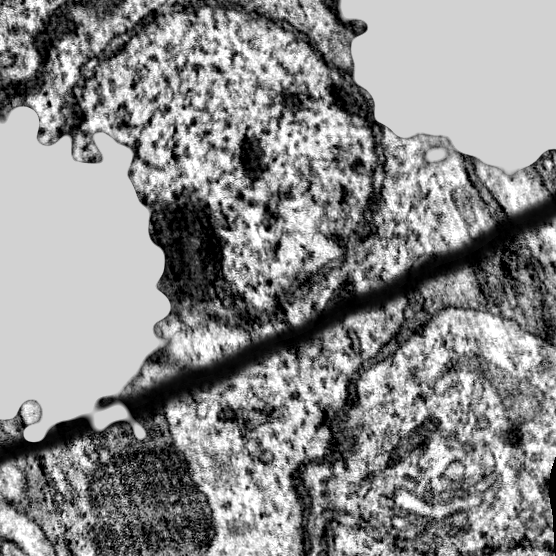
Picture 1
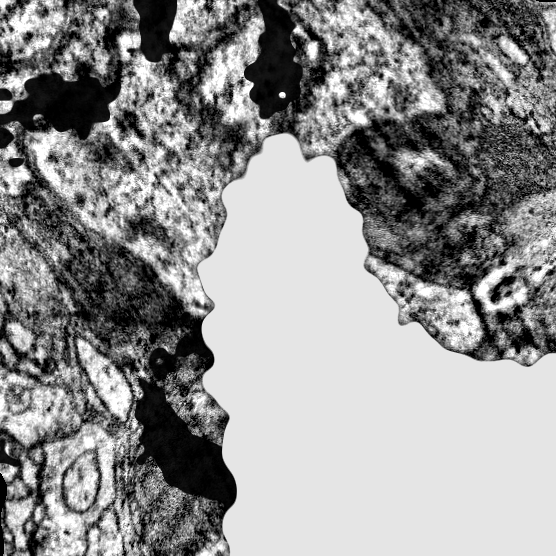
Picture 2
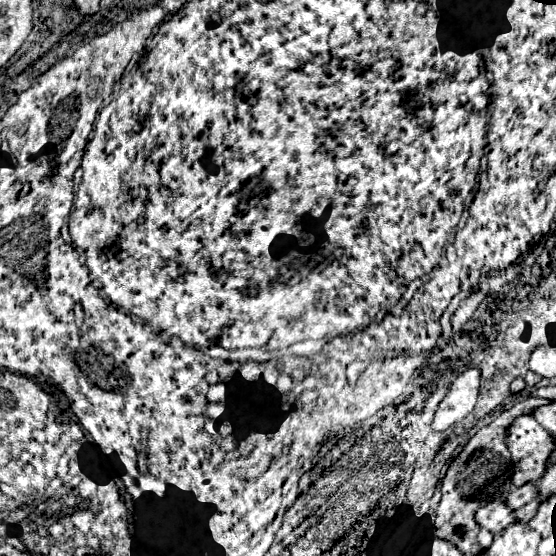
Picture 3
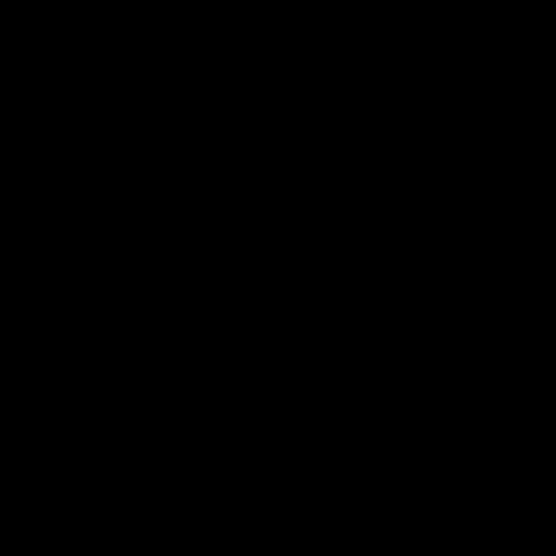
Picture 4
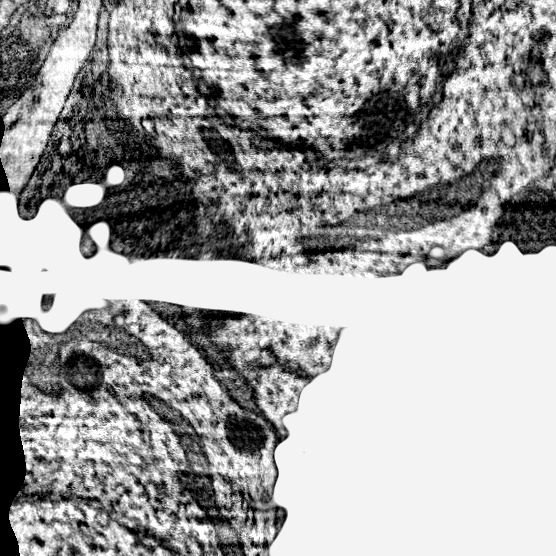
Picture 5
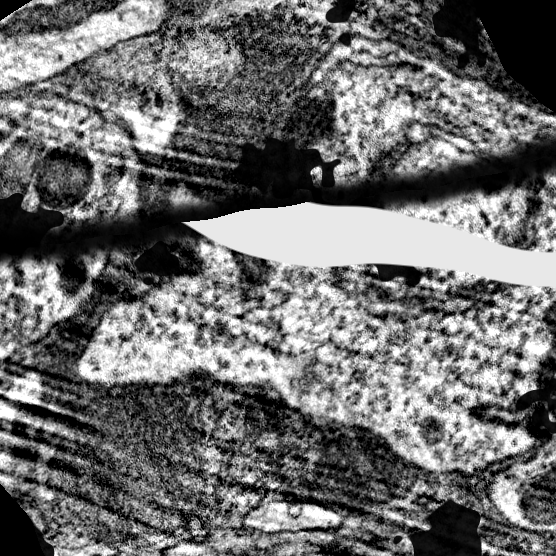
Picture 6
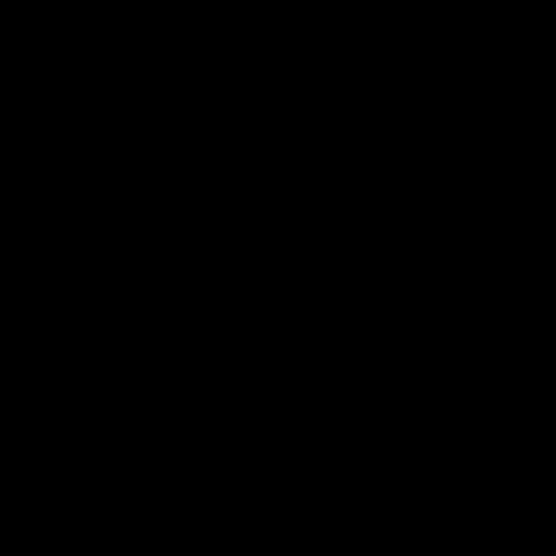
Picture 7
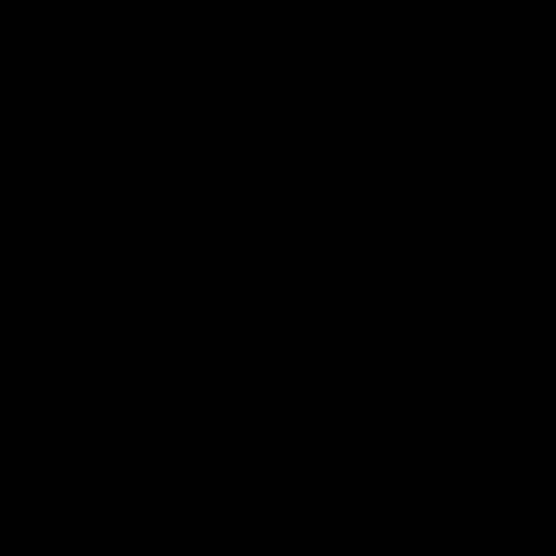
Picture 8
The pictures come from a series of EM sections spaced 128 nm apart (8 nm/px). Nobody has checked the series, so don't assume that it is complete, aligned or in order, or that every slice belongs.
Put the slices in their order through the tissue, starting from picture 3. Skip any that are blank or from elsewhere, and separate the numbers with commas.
3, 1, 5, 6, 2

